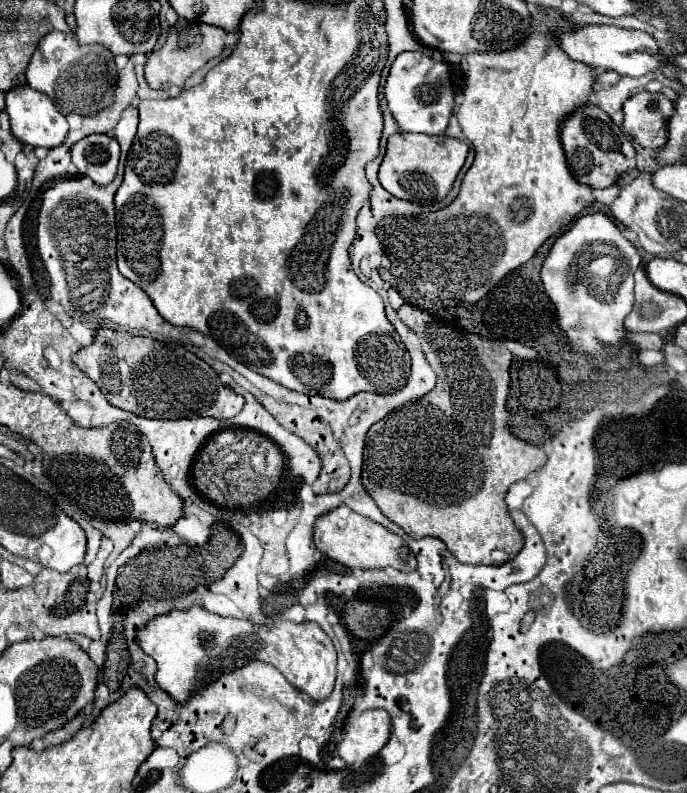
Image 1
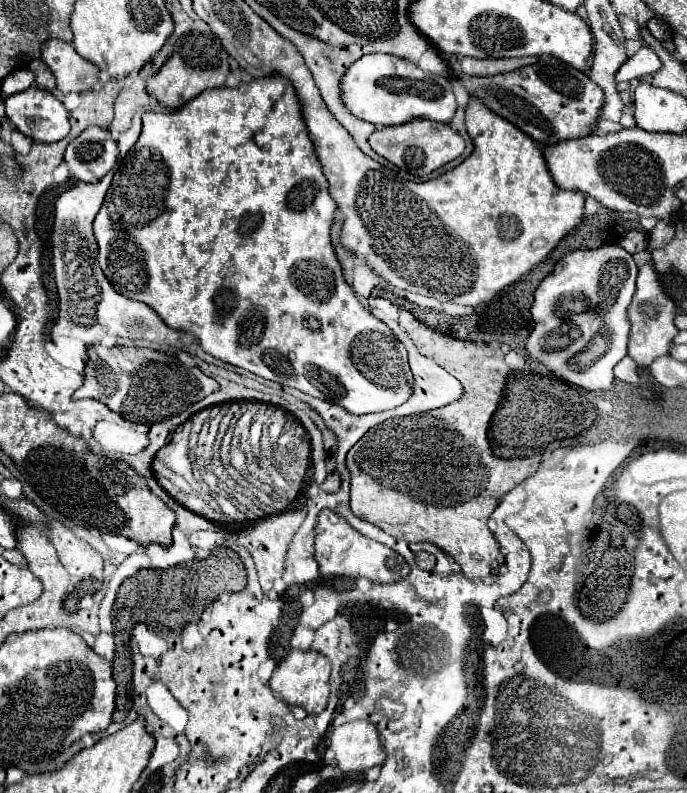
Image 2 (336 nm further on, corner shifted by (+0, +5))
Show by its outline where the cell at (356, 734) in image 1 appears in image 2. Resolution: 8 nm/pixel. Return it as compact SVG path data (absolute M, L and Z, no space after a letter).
M351 721L335 727L329 735L329 749L335 753L337 767L343 773L365 771L385 761L379 733L369 721Z

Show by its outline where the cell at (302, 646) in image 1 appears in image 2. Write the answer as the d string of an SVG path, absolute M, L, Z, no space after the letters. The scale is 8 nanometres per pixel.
M291 651L275 669L269 687L281 695L287 705L303 707L309 715L317 715L327 707L329 699L329 659L313 655L313 651Z

